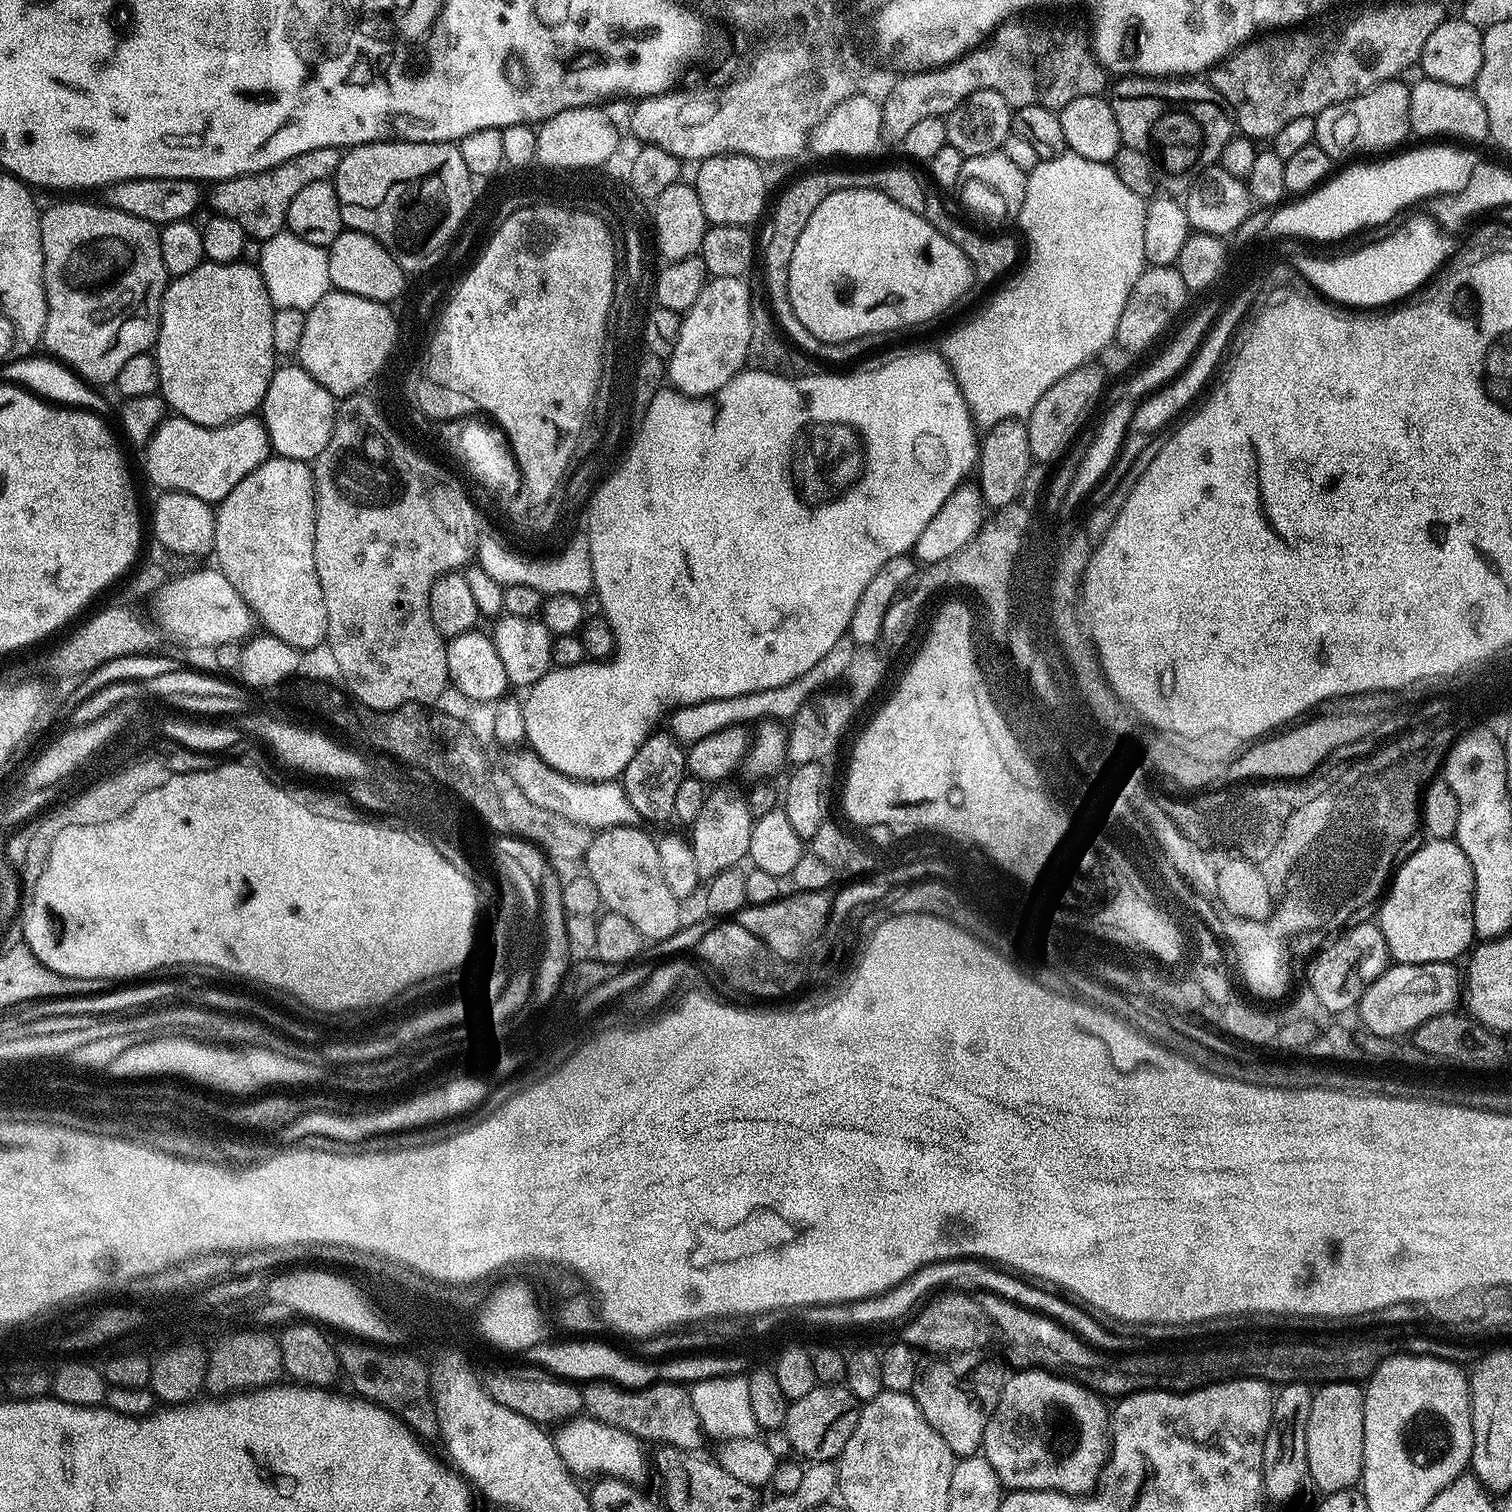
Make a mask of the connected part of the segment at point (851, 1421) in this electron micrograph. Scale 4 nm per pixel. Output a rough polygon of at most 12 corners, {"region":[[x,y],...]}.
{"region":[[844,1384],[789,1403],[782,1432],[808,1462],[835,1461],[860,1409]]}

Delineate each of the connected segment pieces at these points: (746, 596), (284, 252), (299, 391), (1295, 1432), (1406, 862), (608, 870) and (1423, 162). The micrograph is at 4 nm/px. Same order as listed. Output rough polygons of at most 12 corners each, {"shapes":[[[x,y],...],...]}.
{"shapes":[[[948,361],[661,387],[592,504],[607,659],[524,740],[822,662],[978,464]],[[293,232],[263,241],[273,309],[307,313],[332,288],[325,249]],[[299,363],[262,405],[275,455],[312,462],[338,404]],[[1285,1384],[1264,1443],[1264,1495],[1284,1504],[1309,1483],[1313,1385]],[[1455,839],[1404,857],[1379,905],[1398,964],[1473,947],[1476,879]],[[640,826],[597,831],[586,874],[645,941],[682,927],[659,846]],[[1444,142],[1352,162],[1281,203],[1268,232],[1340,236],[1462,190],[1478,157]]]}

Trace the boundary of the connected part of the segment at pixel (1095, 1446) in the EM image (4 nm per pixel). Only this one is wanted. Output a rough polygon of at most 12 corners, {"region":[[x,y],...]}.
{"region":[[1016,1370],[982,1455],[1005,1489],[1080,1498],[1110,1460],[1109,1405]]}

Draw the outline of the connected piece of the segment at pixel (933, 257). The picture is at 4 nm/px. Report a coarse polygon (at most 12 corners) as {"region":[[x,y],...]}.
{"region":[[869,188],[830,194],[790,258],[827,344],[912,328],[974,285],[956,241]]}

